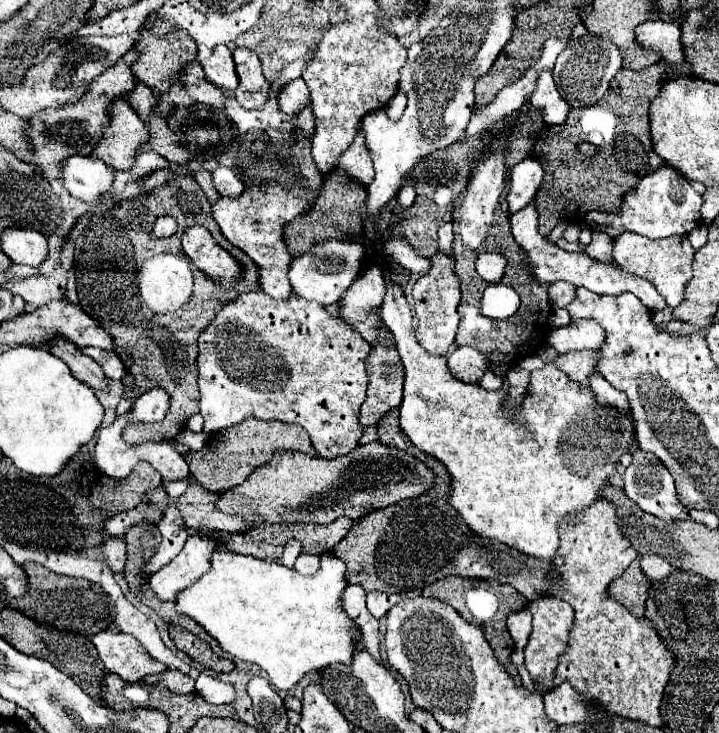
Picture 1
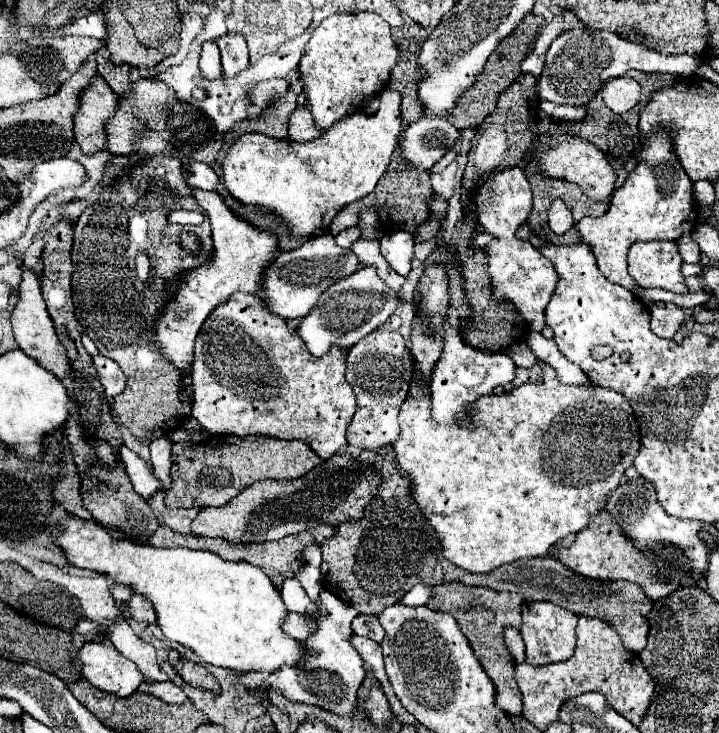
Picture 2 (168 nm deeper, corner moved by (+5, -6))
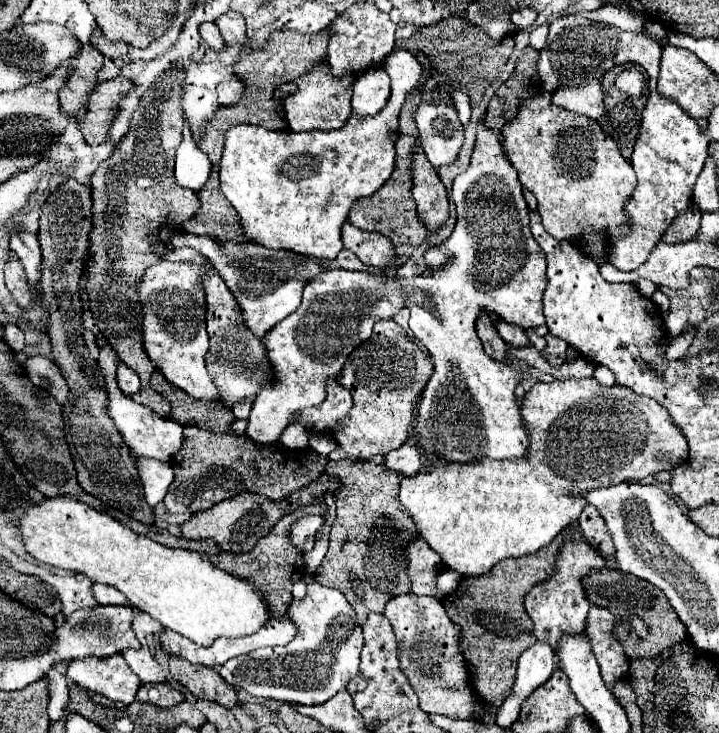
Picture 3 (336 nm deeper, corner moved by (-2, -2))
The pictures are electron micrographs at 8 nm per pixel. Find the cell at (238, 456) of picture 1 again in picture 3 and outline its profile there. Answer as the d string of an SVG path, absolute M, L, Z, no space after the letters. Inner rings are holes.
M184 426L182 448L170 462L176 476L168 488L164 504L174 514L196 514L240 492L256 492L266 498L286 498L286 494L316 480L328 464L328 456L318 454L316 460L310 460L308 452L308 448L288 450L280 442L264 446L248 436L216 434L198 430L196 426Z

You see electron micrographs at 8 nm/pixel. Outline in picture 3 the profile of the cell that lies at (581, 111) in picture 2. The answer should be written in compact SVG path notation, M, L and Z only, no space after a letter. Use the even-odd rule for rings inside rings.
M594 80L586 88L558 88L552 94L552 104L596 120L604 114L602 98L604 94L602 94L600 82Z

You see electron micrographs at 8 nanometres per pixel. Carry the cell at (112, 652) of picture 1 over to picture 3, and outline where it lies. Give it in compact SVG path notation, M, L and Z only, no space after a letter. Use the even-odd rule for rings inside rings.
M114 654L108 658L76 658L70 662L66 678L86 690L98 692L110 700L118 700L124 704L132 704L140 688L138 676L130 670L122 654Z

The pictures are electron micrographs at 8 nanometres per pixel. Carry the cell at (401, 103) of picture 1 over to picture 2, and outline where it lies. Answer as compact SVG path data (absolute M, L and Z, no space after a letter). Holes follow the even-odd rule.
M385 88L381 92L379 112L375 112L373 116L367 116L361 112L343 116L343 120L337 120L323 136L309 140L309 142L275 140L259 132L243 134L231 144L221 164L223 184L229 190L229 194L241 204L279 218L289 228L289 234L295 238L303 238L303 236L313 238L313 236L329 234L333 216L341 212L347 204L371 194L379 178L385 174L391 162L391 154L401 134L401 110L399 108L401 108L399 92Z

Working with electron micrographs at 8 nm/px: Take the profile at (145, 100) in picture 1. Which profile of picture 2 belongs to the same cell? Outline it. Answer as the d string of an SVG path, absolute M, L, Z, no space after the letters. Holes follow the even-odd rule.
M97 52L95 56L97 56L97 70L99 70L99 74L113 88L113 92L123 94L129 88L129 84L131 84L131 80L129 80L129 66L113 64L111 60L103 58L101 52Z

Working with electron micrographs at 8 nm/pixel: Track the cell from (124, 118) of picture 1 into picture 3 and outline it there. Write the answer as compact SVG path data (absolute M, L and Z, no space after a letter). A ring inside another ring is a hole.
M82 46L82 52L78 52L74 60L74 72L70 74L70 80L66 88L62 90L62 108L72 118L82 120L88 112L88 100L94 88L98 86L98 72L104 66L104 58L96 48Z

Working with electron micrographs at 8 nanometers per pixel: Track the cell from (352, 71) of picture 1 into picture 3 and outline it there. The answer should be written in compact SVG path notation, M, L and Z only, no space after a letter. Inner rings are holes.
M358 2L346 8L336 20L330 22L330 40L328 40L328 56L326 64L330 74L336 78L358 76L370 68L380 68L386 56L394 48L394 32L396 24L388 14L378 10L372 2Z

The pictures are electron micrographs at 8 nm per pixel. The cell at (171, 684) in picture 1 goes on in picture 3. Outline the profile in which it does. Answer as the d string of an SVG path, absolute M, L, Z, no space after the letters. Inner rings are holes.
M160 682L160 684L154 684L154 688L160 692L160 698L156 700L156 706L174 706L174 704L180 704L184 700L184 694L176 688L172 688L168 682Z

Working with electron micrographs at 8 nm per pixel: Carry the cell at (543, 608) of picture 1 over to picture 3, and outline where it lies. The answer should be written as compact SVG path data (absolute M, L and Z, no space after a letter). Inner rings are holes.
M586 538L582 542L566 542L562 546L560 556L556 560L556 570L558 572L550 580L534 586L524 598L524 606L526 606L528 616L534 622L534 636L536 636L538 642L548 644L548 646L552 646L554 652L558 652L558 644L564 636L578 636L578 634L584 632L590 602L584 596L580 580L590 570L600 570L604 566L606 566L606 562L586 542Z

